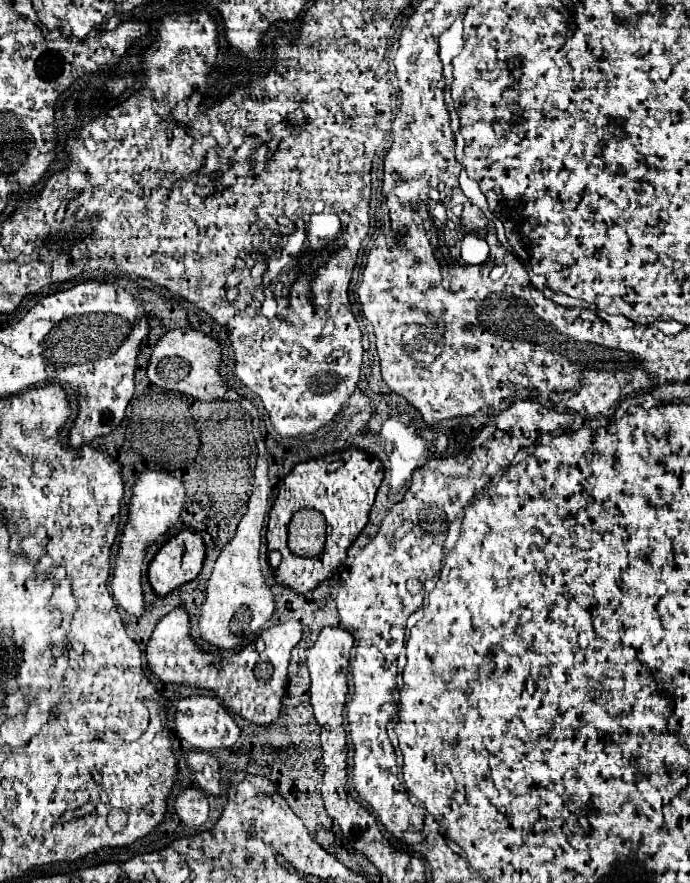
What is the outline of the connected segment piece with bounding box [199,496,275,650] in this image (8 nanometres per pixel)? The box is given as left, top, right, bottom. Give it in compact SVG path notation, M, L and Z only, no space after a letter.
M251 496L249 508L241 518L235 536L223 546L215 562L199 622L201 638L215 648L233 650L253 642L257 634L263 630L265 622L275 612L275 598L265 582L259 560L261 530L265 516L267 516L267 506L263 506L263 510L259 512L259 504L255 502L255 496Z

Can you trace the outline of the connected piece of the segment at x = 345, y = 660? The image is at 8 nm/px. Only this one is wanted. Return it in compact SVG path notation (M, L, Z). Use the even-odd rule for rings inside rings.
M323 628L317 642L307 650L307 668L311 672L311 688L309 688L311 706L323 734L329 736L325 750L329 750L329 756L333 756L333 760L343 760L343 762L347 758L345 752L347 742L345 742L345 730L341 728L341 720L343 720L341 714L347 698L347 666L349 666L351 648L353 648L353 636L347 630ZM335 732L339 734L339 742L335 742Z

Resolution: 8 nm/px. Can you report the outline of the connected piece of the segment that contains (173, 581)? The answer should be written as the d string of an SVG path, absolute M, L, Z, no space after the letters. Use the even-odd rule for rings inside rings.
M183 528L171 536L149 564L149 582L157 596L167 596L175 588L191 582L203 566L205 544L199 532Z

